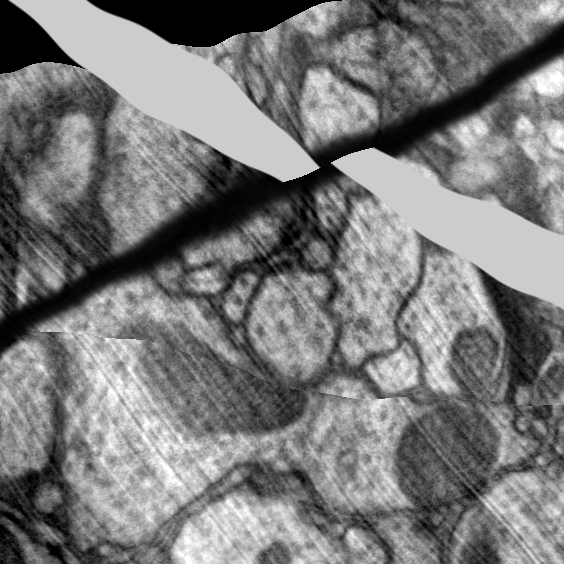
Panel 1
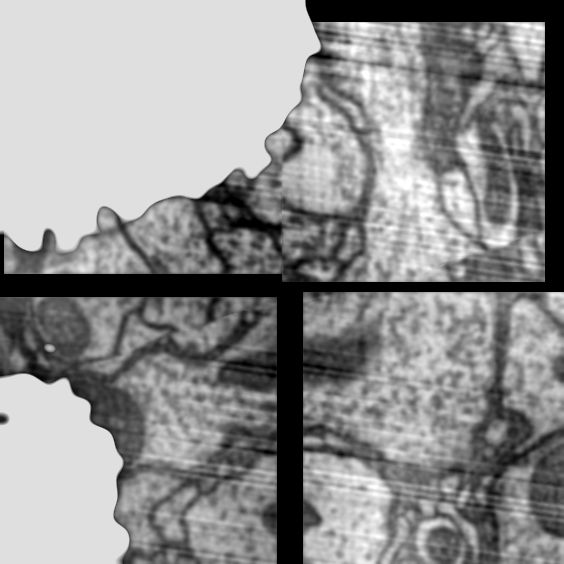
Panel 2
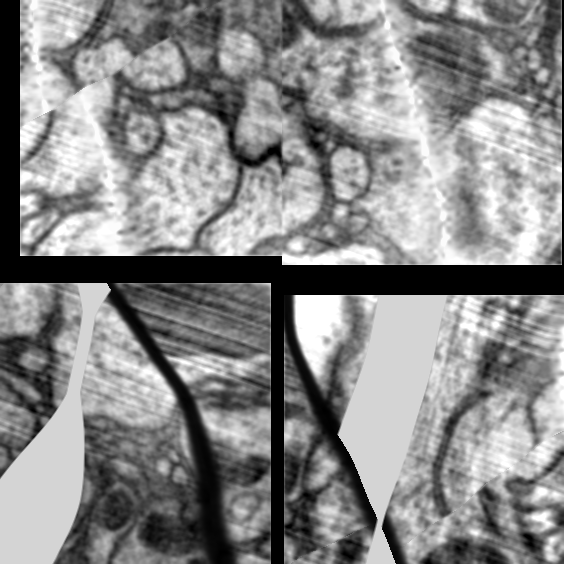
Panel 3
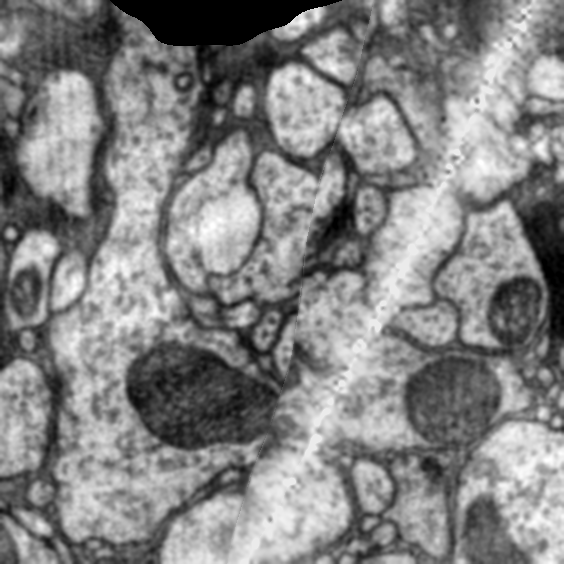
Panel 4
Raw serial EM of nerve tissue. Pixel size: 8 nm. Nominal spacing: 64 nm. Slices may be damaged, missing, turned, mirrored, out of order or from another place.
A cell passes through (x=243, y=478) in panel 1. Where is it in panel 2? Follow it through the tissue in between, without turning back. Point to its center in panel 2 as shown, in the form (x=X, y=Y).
(x=338, y=444)

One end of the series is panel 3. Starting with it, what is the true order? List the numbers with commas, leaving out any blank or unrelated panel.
3, 4, 1, 2

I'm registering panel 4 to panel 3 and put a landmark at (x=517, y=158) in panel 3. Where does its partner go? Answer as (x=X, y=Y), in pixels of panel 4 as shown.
(x=529, y=476)

